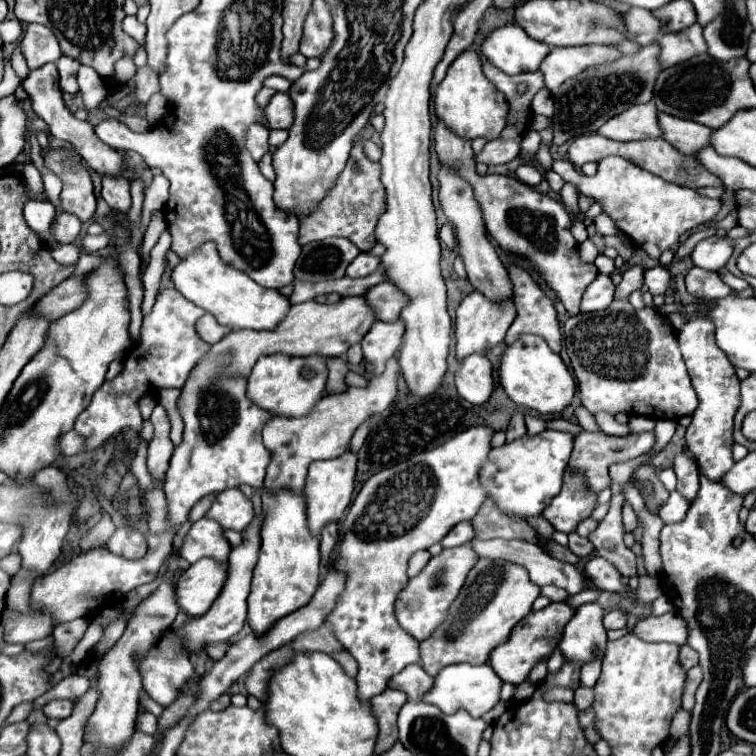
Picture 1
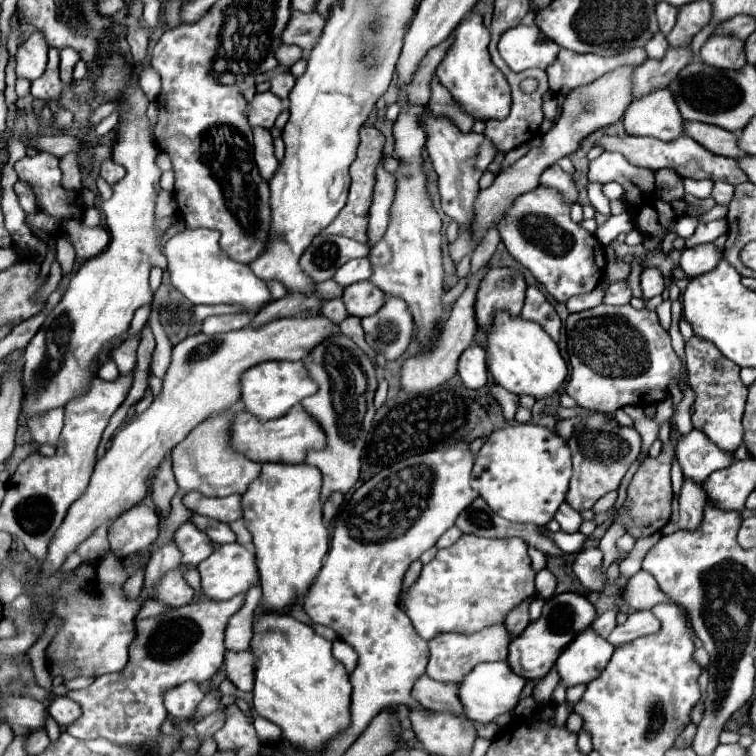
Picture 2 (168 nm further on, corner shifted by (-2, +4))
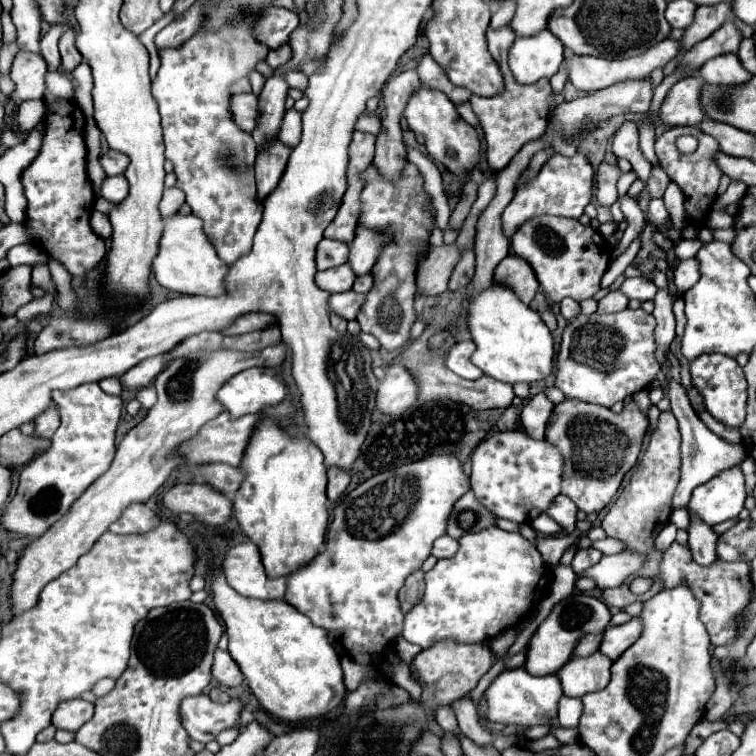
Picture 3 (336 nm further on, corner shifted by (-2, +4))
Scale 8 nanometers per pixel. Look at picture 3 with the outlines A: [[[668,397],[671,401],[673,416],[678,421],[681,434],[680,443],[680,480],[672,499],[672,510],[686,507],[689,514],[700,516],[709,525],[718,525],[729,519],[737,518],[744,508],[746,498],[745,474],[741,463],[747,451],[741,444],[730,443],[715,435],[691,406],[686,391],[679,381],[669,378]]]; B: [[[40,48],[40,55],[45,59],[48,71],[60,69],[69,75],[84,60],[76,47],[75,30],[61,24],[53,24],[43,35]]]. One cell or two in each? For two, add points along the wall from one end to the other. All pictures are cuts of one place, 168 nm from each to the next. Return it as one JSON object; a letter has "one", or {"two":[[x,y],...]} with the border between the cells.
{"A":{"two":[[740,466],[737,464],[722,470],[714,477],[700,484],[690,494],[686,507]]},"B":{"two":[[66,28],[57,41],[60,58],[59,68]]}}

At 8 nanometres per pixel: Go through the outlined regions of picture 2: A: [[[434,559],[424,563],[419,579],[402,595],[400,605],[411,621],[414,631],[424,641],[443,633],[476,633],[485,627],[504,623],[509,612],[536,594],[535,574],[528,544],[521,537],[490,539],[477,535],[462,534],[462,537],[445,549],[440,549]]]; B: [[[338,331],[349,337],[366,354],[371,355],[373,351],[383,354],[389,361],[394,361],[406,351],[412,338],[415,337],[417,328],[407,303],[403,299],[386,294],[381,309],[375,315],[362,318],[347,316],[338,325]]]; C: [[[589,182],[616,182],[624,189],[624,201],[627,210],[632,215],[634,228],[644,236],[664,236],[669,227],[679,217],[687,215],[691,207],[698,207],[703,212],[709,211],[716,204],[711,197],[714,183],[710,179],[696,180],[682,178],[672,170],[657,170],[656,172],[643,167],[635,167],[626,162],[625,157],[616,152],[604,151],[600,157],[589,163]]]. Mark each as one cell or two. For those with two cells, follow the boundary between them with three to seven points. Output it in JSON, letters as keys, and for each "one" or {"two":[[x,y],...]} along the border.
{"A":"one","B":{"two":[[361,318],[360,324],[365,341],[371,351]]},"C":{"two":[[682,178],[681,185],[686,193],[696,198],[707,198],[710,196]]}}

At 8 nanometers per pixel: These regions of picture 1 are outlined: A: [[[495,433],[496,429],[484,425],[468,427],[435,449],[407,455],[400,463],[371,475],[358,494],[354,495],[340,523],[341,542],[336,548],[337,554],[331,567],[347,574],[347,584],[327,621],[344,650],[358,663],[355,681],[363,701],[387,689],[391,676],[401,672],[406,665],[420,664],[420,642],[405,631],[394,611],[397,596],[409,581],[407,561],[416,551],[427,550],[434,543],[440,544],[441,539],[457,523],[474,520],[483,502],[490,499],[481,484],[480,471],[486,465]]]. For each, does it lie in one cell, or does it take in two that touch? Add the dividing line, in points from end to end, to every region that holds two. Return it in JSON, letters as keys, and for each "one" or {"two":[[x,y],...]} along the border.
{"A":"one"}

